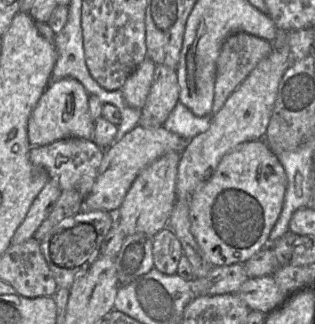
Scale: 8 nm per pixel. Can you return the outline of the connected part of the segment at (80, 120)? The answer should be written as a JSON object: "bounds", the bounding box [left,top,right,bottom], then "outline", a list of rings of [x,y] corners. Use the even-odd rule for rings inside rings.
{"bounds":[27,77,95,146],"outline":[[[67,77],[50,82],[28,119],[27,135],[30,145],[45,146],[64,138],[93,140],[95,121],[89,114],[88,98],[88,92],[76,79]]]}

